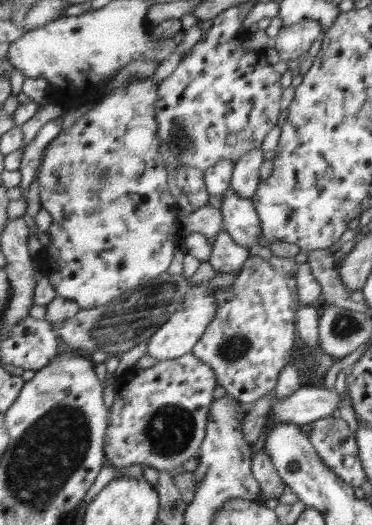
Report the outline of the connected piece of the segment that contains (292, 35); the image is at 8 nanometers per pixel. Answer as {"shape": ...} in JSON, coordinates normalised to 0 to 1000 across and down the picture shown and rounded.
{"shape":[[[823,36],[804,44],[758,51],[742,74],[742,90],[753,114],[780,116],[801,112],[806,105],[828,99],[839,82],[860,70],[860,51],[855,44]]]}

